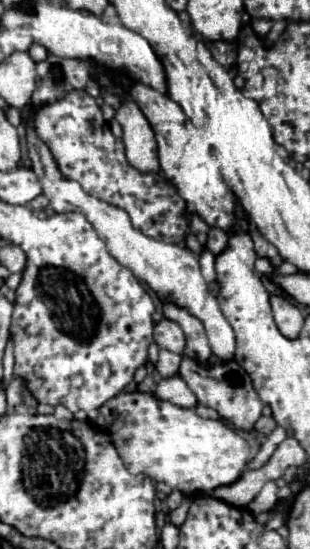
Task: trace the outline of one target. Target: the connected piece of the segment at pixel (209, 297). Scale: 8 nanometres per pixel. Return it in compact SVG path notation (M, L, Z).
M28 130L26 142L28 142L28 158L32 162L32 170L34 170L34 174L38 174L38 182L42 186L42 192L48 198L49 210L47 217L70 212L84 214L84 218L90 222L94 232L98 234L99 238L102 238L102 242L106 246L106 252L110 252L110 256L116 262L120 262L124 268L128 268L162 302L172 302L172 304L184 308L194 318L198 318L202 322L204 330L206 330L206 336L208 336L208 342L210 342L210 348L212 348L212 356L214 352L222 360L232 360L234 350L236 350L234 330L232 330L232 326L228 324L228 320L224 318L224 314L220 310L218 295L200 274L199 255L194 254L183 244L185 243L186 234L182 238L178 238L176 242L166 242L166 240L154 236L158 226L150 226L150 230L146 230L146 232L136 230L136 226L132 226L132 220L128 218L128 214L124 210L120 210L116 206L110 206L110 204L104 204L104 202L96 200L94 196L88 196L80 188L78 182L62 178L50 150L34 134L34 130Z

